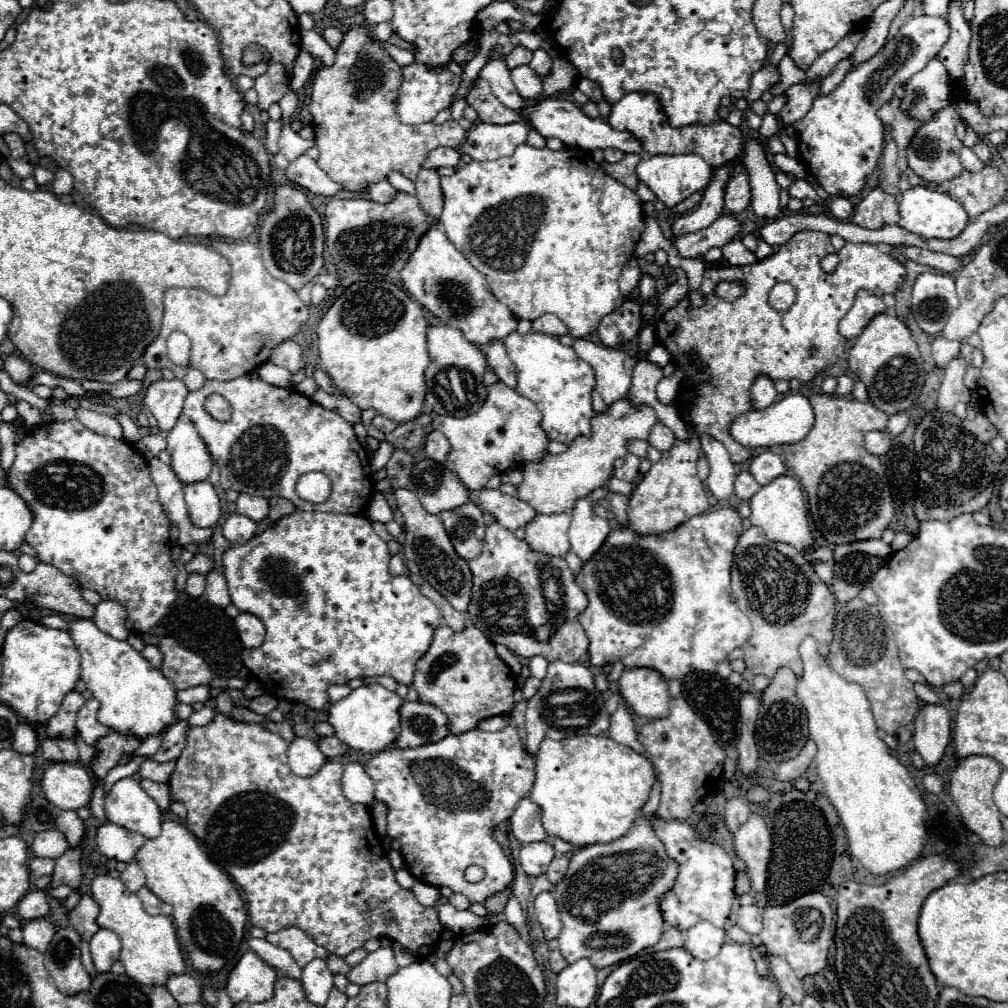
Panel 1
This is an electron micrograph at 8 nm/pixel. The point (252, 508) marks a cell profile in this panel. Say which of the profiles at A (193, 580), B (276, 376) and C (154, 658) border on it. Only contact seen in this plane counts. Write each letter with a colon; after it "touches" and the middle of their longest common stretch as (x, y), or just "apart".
A: apart
B: apart
C: apart

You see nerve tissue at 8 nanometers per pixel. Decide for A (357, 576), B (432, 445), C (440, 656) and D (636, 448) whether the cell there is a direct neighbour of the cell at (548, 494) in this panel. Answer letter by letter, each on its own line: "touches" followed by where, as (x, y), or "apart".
A: apart
B: apart
C: apart
D: touches (631, 440)

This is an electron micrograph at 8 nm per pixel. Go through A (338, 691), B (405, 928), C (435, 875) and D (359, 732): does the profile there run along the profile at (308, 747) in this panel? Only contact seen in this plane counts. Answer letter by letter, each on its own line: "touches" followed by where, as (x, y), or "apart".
A: apart
B: touches (295, 772)
C: apart
D: apart

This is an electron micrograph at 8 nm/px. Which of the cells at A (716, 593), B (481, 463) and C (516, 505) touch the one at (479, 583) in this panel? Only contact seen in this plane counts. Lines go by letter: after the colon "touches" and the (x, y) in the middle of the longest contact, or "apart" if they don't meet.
A: touches (581, 613)
B: apart
C: touches (502, 525)

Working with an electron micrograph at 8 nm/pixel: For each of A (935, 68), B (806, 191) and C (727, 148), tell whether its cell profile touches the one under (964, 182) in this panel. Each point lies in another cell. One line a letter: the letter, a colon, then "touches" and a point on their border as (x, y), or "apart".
A: apart
B: apart
C: apart

